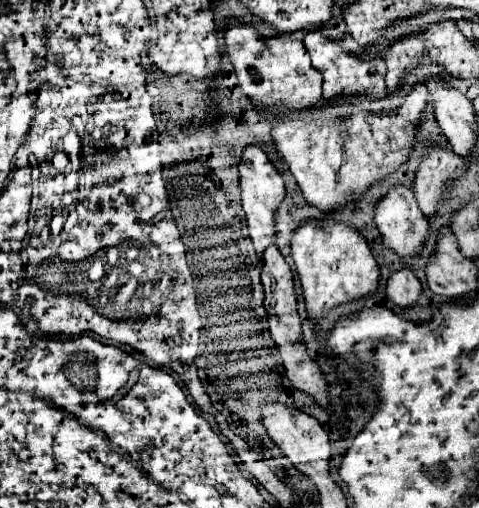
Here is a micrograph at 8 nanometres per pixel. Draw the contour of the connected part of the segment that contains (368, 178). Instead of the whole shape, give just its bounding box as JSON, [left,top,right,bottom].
[272,83,426,213]

